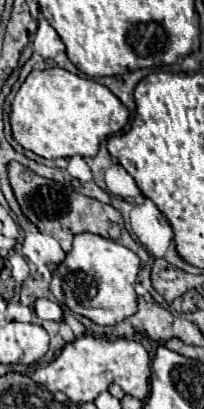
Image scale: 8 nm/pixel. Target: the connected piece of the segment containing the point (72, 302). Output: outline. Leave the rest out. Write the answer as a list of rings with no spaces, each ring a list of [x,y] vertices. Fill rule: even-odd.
[[[80,233],[74,237],[72,251],[56,267],[50,291],[60,303],[68,305],[70,311],[84,315],[98,325],[118,325],[136,313],[134,285],[138,271],[140,257],[124,245],[94,233]]]

